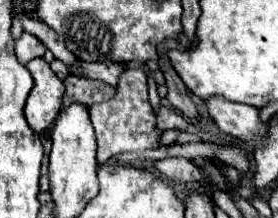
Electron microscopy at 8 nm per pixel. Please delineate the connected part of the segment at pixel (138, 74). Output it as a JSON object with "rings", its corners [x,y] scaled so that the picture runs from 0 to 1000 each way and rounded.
{"rings":[[[450,321],[428,358],[421,422],[399,459],[342,477],[320,495],[320,541],[335,569],[335,596],[349,615],[349,743],[378,752],[392,725],[435,706],[435,697],[478,697],[478,688],[529,688],[529,679],[572,679],[572,624],[579,606],[558,578],[558,532],[543,505],[543,477],[529,459],[529,349],[514,321]]]}

